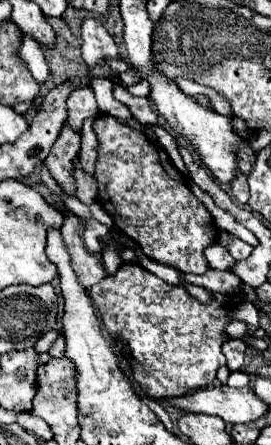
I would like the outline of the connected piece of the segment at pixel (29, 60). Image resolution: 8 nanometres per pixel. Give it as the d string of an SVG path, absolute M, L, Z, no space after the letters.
M22 34L18 56L24 58L24 62L30 68L36 82L44 82L48 78L48 66L46 66L46 60L44 60L44 52L32 36L28 38L28 34Z

